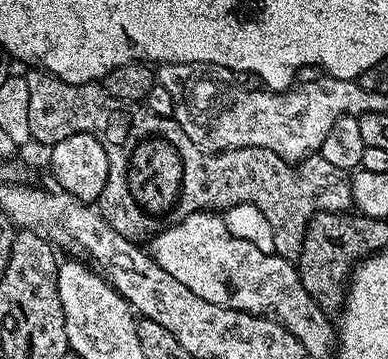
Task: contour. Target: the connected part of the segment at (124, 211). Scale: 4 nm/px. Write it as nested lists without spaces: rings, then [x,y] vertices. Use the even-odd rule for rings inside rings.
[[[40,68],[30,69],[24,77],[28,87],[28,119],[30,120],[30,136],[33,140],[37,142],[39,140],[45,145],[45,148],[51,148],[59,140],[67,140],[67,136],[93,134],[103,144],[109,161],[109,175],[107,176],[107,184],[103,188],[99,199],[99,209],[102,216],[107,220],[107,224],[111,224],[111,228],[115,228],[115,232],[119,232],[119,236],[129,238],[133,242],[140,243],[142,241],[141,238],[146,237],[145,239],[148,239],[150,236],[158,234],[160,230],[166,230],[167,227],[174,226],[176,222],[181,222],[187,216],[191,216],[200,210],[224,212],[230,210],[232,206],[251,204],[255,208],[259,208],[259,212],[263,212],[263,216],[267,216],[267,224],[271,224],[273,229],[273,253],[281,258],[296,260],[301,255],[305,233],[309,227],[310,220],[314,216],[323,212],[339,214],[348,211],[353,206],[353,184],[350,175],[344,170],[335,168],[335,164],[331,164],[328,160],[323,160],[320,156],[310,156],[292,162],[290,159],[280,158],[278,154],[271,152],[267,148],[235,148],[234,150],[223,150],[219,154],[206,154],[204,150],[200,150],[195,144],[191,144],[191,139],[188,138],[187,132],[183,132],[183,128],[179,128],[179,124],[173,117],[155,116],[151,111],[145,109],[144,105],[115,100],[111,96],[107,96],[104,85],[97,82],[88,82],[78,86],[67,84],[67,80],[59,80],[54,74],[47,74]]]

